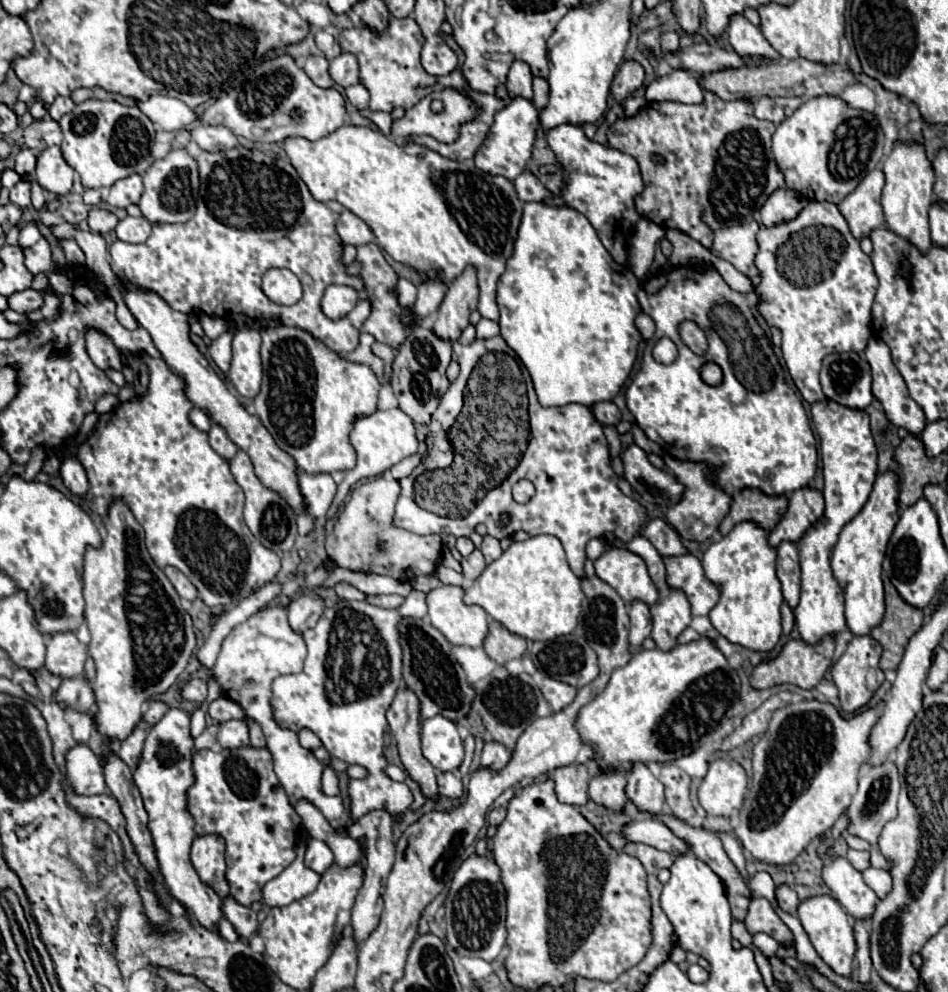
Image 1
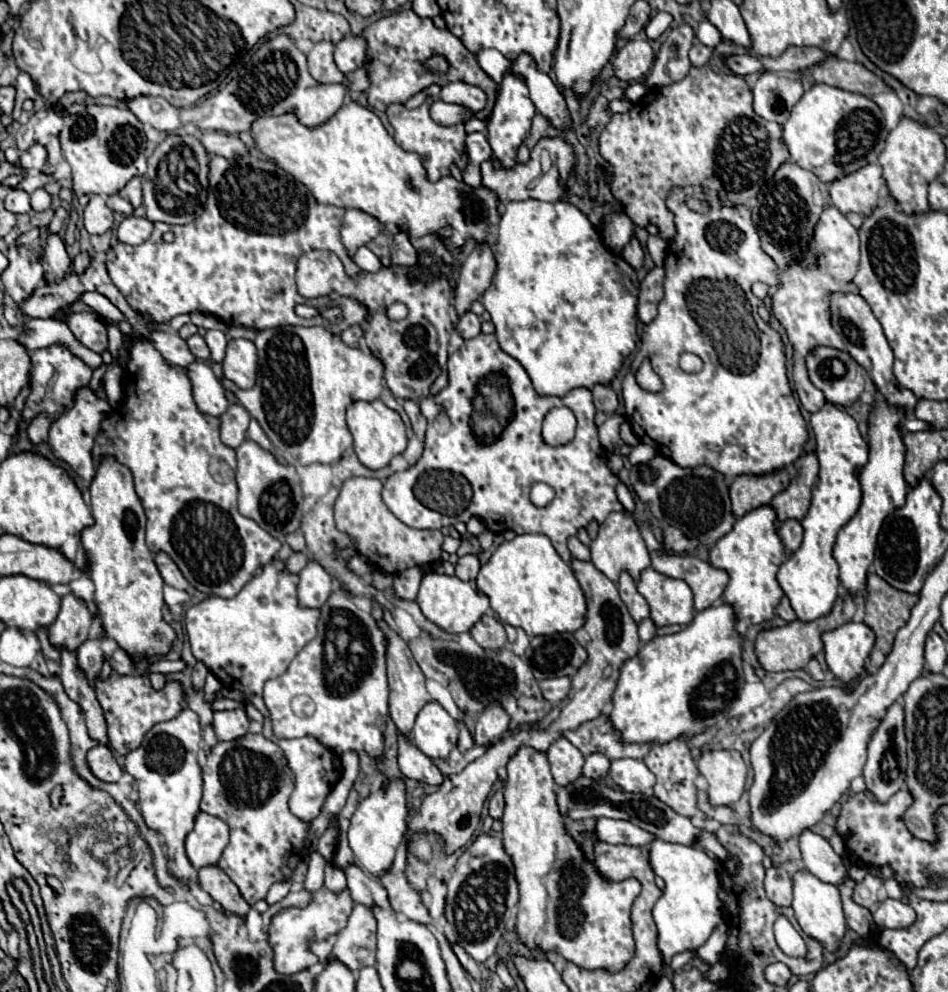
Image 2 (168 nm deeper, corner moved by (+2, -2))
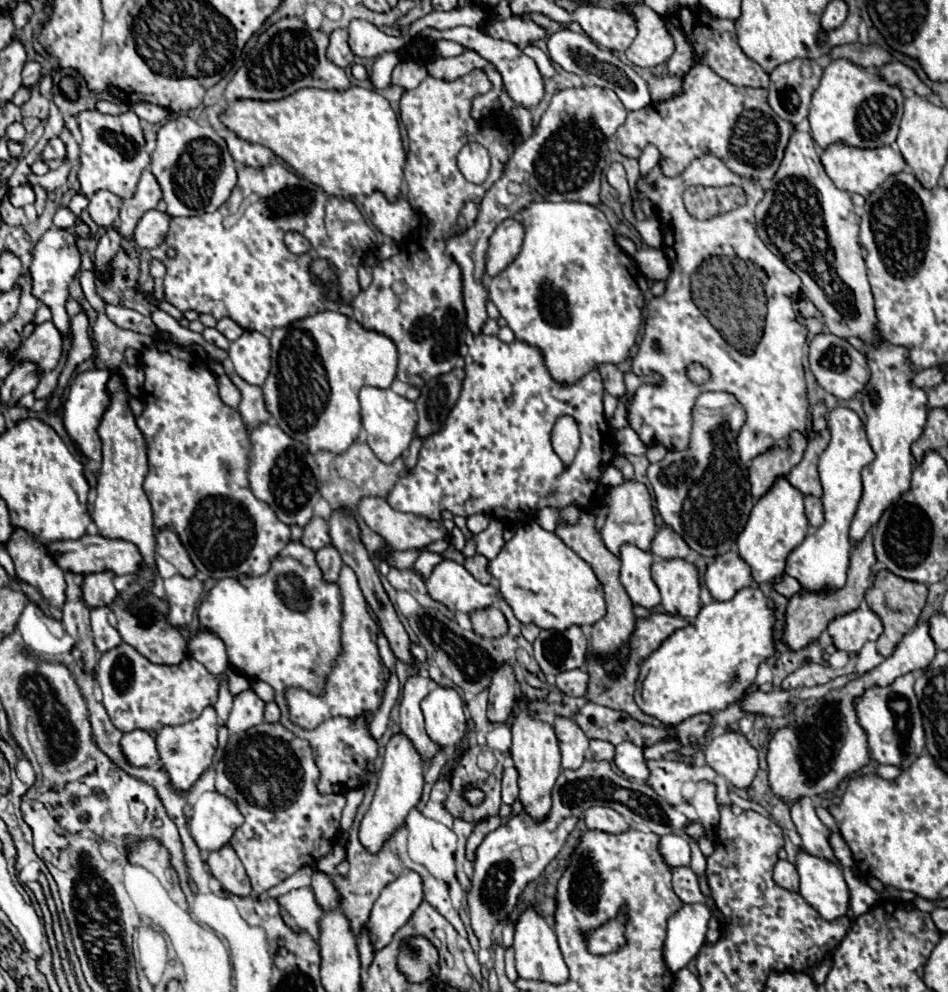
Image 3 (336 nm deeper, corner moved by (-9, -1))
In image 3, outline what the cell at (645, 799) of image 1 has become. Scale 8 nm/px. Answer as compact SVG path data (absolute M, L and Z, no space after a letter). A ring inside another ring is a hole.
M625 740L615 746L615 764L629 778L637 778L637 780L645 782L649 776L649 768L645 764L643 750L639 746L635 746L633 742Z

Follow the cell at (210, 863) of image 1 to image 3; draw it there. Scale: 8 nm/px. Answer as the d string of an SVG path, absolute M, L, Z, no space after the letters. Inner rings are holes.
M205 792L197 798L193 806L193 818L191 818L191 834L201 850L219 850L223 844L227 844L233 836L233 832L243 824L243 816L233 800L227 800L227 796L219 796L219 792Z

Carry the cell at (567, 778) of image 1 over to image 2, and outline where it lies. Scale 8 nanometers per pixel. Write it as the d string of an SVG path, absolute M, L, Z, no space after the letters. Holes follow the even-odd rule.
M562 737L550 745L548 763L552 769L554 781L558 785L568 785L568 783L576 781L576 777L582 775L584 755L568 739Z

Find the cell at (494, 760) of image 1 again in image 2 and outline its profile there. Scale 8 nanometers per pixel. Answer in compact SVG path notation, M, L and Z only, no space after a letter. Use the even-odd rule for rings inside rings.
M490 703L476 721L476 745L496 745L498 741L502 741L504 733L508 731L508 721L510 717L506 715L506 711L498 703Z

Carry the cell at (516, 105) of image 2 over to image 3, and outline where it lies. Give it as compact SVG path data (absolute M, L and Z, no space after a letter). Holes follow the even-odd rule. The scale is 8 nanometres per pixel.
M457 26L457 28L451 28L451 30L445 30L445 32L439 32L439 30L433 30L433 28L425 28L417 34L419 40L429 40L429 42L437 42L437 40L453 40L453 42L459 42L461 46L469 48L469 50L475 50L479 56L483 56L485 60L489 60L501 74L503 78L503 86L507 88L509 96L513 98L515 104L521 104L525 108L531 108L535 104L539 104L539 100L543 98L543 76L535 64L535 60L531 60L529 56L523 54L521 48L517 48L515 44L507 42L507 40L497 40L497 38L491 38L489 34L483 34L479 30L473 30L473 28L467 28L467 26Z

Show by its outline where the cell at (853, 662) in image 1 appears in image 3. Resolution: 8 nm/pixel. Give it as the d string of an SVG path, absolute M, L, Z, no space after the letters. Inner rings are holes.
M861 604L857 610L831 620L827 630L835 648L845 650L847 654L857 654L867 640L877 640L881 636L883 624L867 604Z

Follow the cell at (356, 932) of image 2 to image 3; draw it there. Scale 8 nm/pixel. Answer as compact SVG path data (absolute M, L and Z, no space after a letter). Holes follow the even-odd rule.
M413 870L405 872L391 884L387 884L373 904L369 918L369 934L375 950L387 946L393 934L411 918L417 906L423 902L423 882Z

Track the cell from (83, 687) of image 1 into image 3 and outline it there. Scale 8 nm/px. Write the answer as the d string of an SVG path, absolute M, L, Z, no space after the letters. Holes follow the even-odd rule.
M99 606L91 610L91 630L95 638L95 646L101 652L115 648L121 642L119 632L109 624L109 606Z

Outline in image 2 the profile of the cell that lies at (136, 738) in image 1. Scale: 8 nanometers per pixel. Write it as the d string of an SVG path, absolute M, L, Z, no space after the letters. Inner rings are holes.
M136 675L136 677L110 677L108 681L98 679L96 685L96 697L102 705L106 723L108 723L108 737L112 743L112 749L120 755L128 755L132 749L138 749L146 731L160 721L168 721L176 717L184 707L184 691L182 685L172 681L166 683L162 691L154 691L150 687L148 677Z

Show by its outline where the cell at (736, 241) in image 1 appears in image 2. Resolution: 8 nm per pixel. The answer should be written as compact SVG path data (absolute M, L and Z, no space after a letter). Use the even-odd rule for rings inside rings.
M700 187L672 189L668 197L668 209L674 213L678 235L670 239L670 247L668 247L668 257L666 257L668 263L664 263L666 267L664 299L658 305L658 315L652 323L644 325L638 355L630 367L630 373L624 377L622 383L626 421L630 423L640 443L650 443L658 451L658 455L668 457L680 467L686 469L710 467L716 469L726 481L732 481L738 475L760 477L768 473L778 473L786 465L792 465L804 453L808 431L806 431L806 421L800 415L800 407L794 401L792 389L788 385L786 355L784 355L782 341L778 333L772 331L760 319L756 309L762 305L762 301L750 293L750 285L756 281L762 281L766 285L780 285L776 263L772 261L772 257L768 257L762 251L760 235L752 225L748 209L742 207L738 211L732 211L728 207L720 207L720 203ZM686 197L706 201L708 209L694 211L686 207L684 205ZM708 233L712 233L712 239L716 239L718 245L716 243L712 245L708 241ZM684 351L694 353L704 361L700 373L686 373L680 369L678 359ZM648 355L650 355L652 369L656 371L656 375L660 375L664 383L662 391L658 393L646 391L636 383L636 373L644 357ZM708 443L720 445L722 453L708 453L706 451Z

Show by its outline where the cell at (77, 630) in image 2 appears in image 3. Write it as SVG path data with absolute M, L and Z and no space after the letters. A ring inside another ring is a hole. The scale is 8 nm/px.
M95 572L91 576L85 576L83 600L87 602L89 608L109 606L113 602L113 598L117 596L113 578L115 576L111 576L111 572Z

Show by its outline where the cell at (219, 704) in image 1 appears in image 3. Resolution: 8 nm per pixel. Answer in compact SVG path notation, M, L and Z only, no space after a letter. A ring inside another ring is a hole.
M227 672L227 674L225 674L225 680L227 680L229 692L231 692L233 696L239 694L239 692L243 692L243 690L247 690L247 688L251 686L251 682L247 680L247 676L237 674L237 672Z

